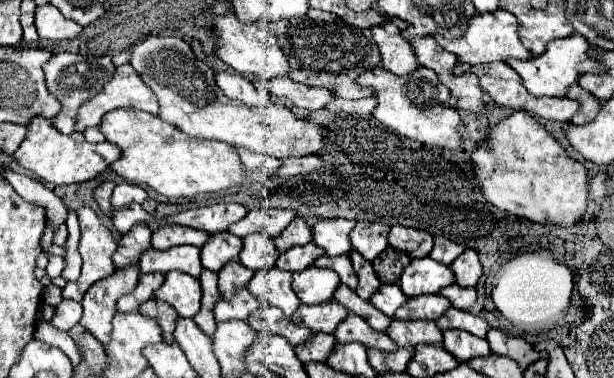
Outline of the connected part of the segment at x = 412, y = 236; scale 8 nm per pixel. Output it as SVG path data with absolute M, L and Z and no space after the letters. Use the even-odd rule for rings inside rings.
M393 226L389 230L389 244L395 250L403 250L409 258L425 258L433 248L433 236L425 230Z

